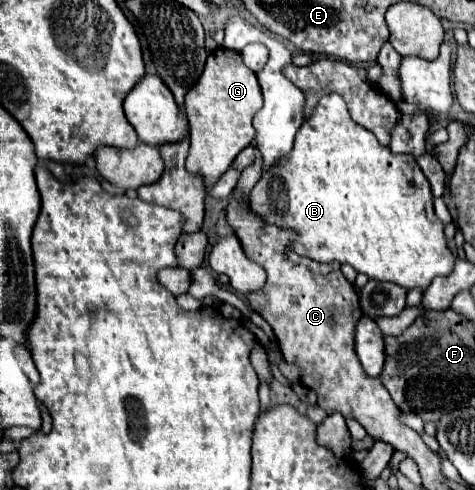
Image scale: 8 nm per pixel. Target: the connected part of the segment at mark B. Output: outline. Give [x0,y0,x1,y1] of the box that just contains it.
[250,95,456,291]

